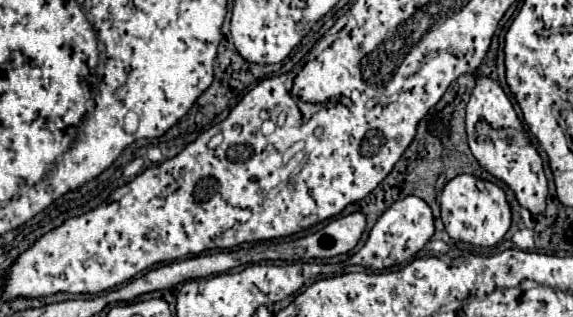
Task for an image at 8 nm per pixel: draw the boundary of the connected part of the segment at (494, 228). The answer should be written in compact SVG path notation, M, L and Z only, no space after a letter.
M458 174L444 186L450 194L450 238L474 246L494 246L510 228L510 206L506 194L492 182L480 180L472 174Z

